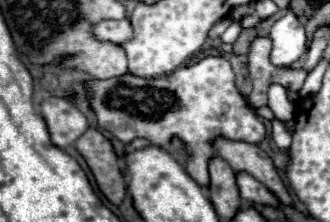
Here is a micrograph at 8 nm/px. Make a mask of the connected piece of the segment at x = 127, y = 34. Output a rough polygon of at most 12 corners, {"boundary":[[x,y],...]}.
{"boundary":[[104,20],[94,28],[96,38],[124,44],[134,36],[132,24]]}

